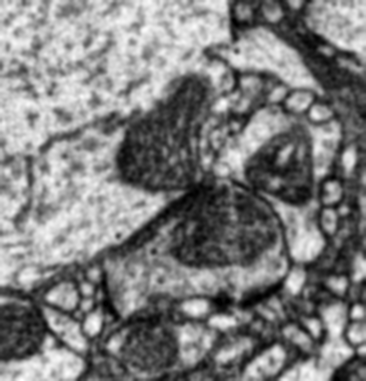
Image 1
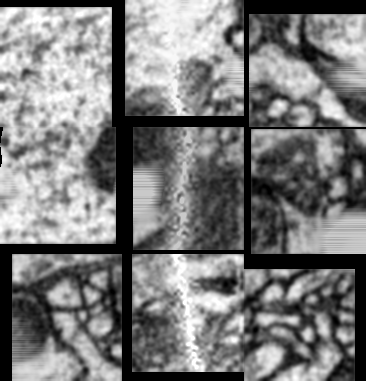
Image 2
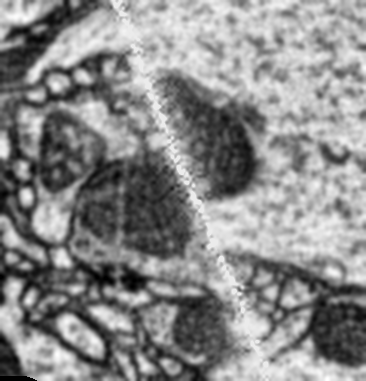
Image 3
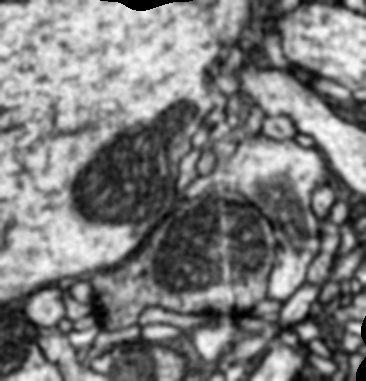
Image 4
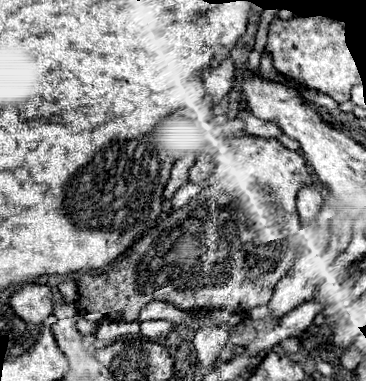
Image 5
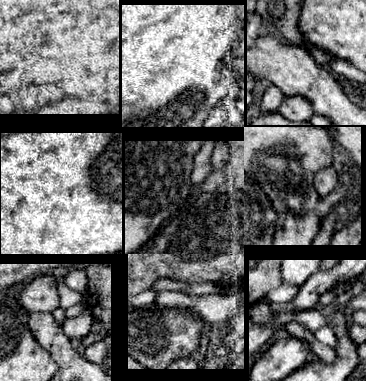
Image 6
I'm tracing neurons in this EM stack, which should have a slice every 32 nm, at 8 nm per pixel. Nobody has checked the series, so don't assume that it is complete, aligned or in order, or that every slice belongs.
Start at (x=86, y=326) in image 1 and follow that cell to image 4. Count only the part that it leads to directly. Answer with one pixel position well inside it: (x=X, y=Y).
(x=79, y=339)

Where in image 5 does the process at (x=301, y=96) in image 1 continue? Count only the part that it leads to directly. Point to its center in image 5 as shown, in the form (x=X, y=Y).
(x=259, y=127)

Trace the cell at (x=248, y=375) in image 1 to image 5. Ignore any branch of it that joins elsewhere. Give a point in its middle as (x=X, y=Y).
(x=279, y=373)

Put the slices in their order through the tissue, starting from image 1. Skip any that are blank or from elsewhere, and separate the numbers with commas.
1, 3, 2, 6, 4, 5

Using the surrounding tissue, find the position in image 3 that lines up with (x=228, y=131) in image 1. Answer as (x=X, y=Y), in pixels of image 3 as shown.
(x=125, y=110)

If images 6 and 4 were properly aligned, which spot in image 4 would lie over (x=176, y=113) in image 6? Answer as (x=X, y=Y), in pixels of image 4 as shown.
(x=166, y=128)

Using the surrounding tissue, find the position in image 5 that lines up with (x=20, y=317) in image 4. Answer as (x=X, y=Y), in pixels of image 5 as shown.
(x=8, y=313)

